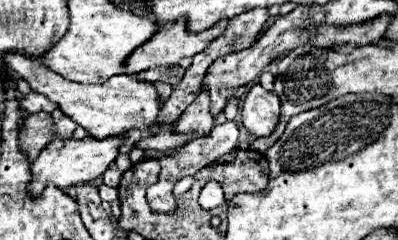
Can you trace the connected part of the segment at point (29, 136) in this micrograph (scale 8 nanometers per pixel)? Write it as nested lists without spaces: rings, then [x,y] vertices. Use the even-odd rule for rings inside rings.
[[[34,113],[24,119],[24,127],[20,133],[20,147],[26,151],[30,163],[52,139],[54,139],[54,121],[50,113]]]

